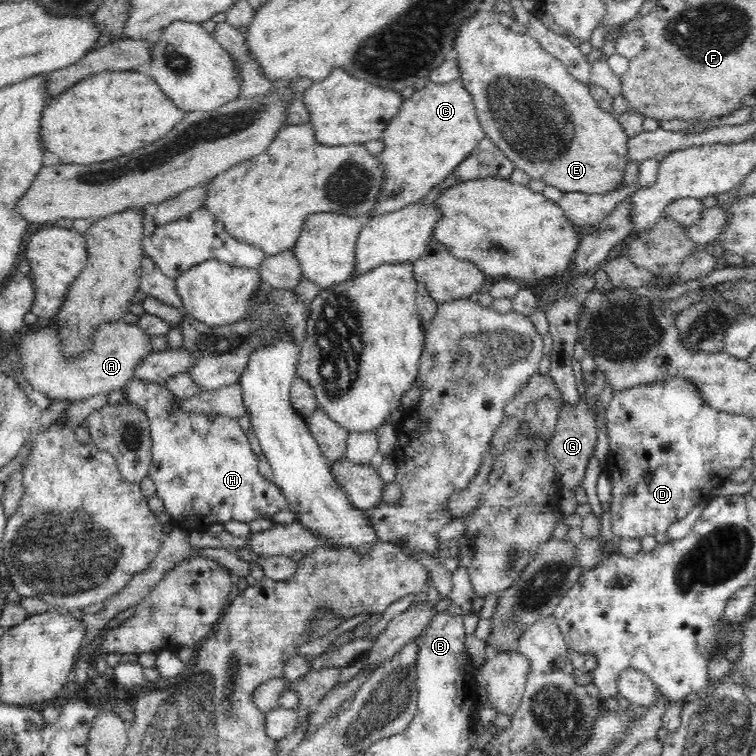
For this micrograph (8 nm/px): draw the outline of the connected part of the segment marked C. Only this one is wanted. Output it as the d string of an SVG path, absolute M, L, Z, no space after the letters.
M457 78L442 84L430 81L422 89L416 90L410 98L403 100L400 110L396 112L396 116L391 118L390 122L387 122L386 130L382 132L380 140L384 142L385 147L377 156L384 169L386 181L381 194L378 195L378 202L374 204L367 219L418 203L431 190L444 182L454 172L454 168L462 160L468 158L468 154L478 146L478 142L484 137L486 137L486 133L476 115L472 95L462 85L462 79Z

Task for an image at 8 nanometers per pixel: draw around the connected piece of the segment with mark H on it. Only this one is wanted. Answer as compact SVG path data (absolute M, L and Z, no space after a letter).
M132 380L124 389L128 398L122 404L142 408L148 416L153 451L148 476L156 486L155 495L163 500L164 512L171 515L173 526L186 532L207 532L214 524L224 525L232 520L250 524L256 518L272 519L280 509L287 508L287 500L278 485L258 471L259 458L252 451L238 419L214 413L185 414L179 406L167 404L170 397L164 385L148 380Z

